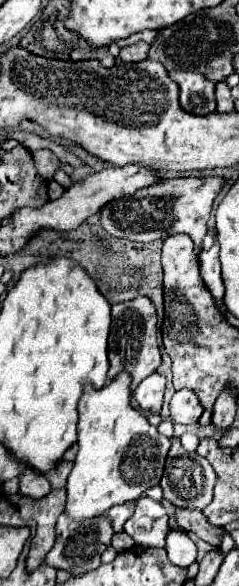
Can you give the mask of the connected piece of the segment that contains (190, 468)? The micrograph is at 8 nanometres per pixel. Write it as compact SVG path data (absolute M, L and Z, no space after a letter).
M172 439L172 447L168 453L168 461L166 461L166 469L164 469L164 477L160 481L160 487L164 491L164 499L168 503L172 503L174 507L188 507L188 509L198 509L204 511L204 507L210 505L212 501L212 489L216 485L216 473L212 469L212 465L200 457L198 453L188 453L180 439Z

